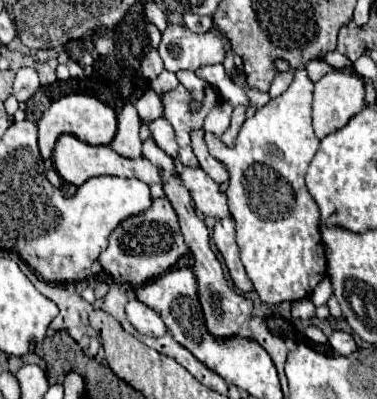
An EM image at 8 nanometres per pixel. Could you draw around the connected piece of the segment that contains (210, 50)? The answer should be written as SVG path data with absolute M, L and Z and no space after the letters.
M169 25L165 29L165 33L163 33L163 37L161 37L159 55L161 55L167 71L173 71L173 73L177 73L179 69L197 71L203 65L223 63L223 57L225 57L225 49L223 47L225 47L225 43L227 43L227 39L215 35L213 31L207 31L205 35L197 35L197 33L189 31L183 25Z

